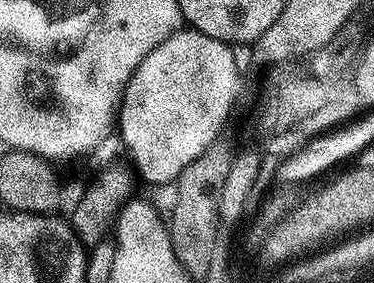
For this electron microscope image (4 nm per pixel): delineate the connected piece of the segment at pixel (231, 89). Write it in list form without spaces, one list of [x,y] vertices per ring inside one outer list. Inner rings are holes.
[[[179,28],[172,36],[168,36],[168,40],[164,40],[164,44],[152,48],[152,52],[148,52],[148,56],[144,56],[141,64],[134,69],[134,74],[128,80],[126,90],[122,94],[122,104],[118,107],[116,130],[117,133],[122,133],[122,142],[130,149],[130,156],[134,160],[135,166],[133,166],[133,169],[141,181],[143,178],[144,181],[150,182],[149,184],[174,182],[182,175],[184,168],[188,168],[188,164],[192,164],[192,160],[196,160],[196,156],[200,156],[200,152],[207,150],[216,141],[218,135],[222,133],[224,127],[230,122],[230,110],[235,105],[234,101],[240,89],[238,62],[234,59],[234,54],[230,50],[233,49],[227,43],[216,40],[212,36],[204,36],[204,32],[193,28]]]

